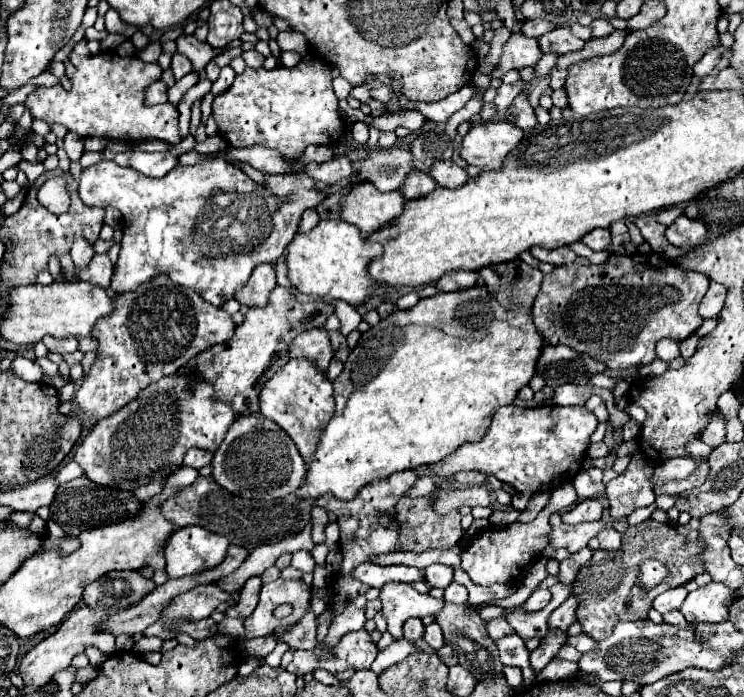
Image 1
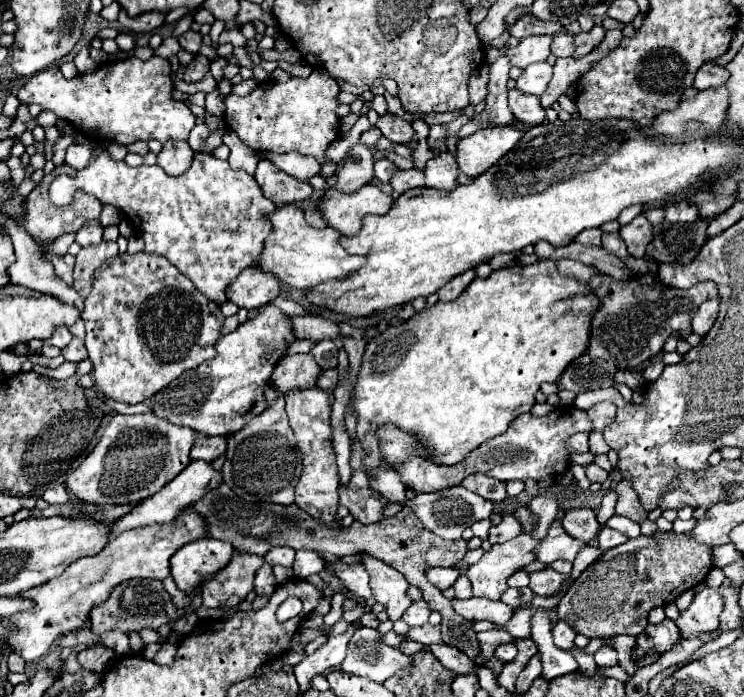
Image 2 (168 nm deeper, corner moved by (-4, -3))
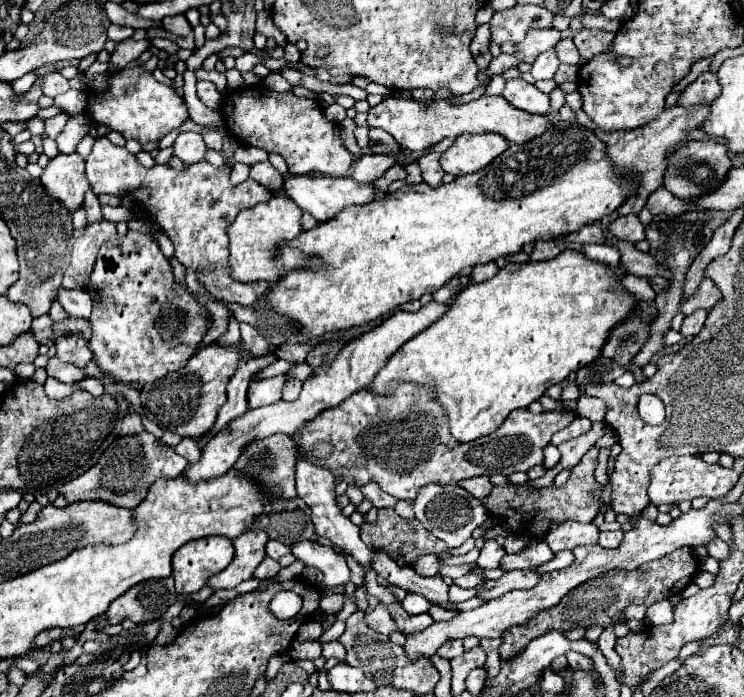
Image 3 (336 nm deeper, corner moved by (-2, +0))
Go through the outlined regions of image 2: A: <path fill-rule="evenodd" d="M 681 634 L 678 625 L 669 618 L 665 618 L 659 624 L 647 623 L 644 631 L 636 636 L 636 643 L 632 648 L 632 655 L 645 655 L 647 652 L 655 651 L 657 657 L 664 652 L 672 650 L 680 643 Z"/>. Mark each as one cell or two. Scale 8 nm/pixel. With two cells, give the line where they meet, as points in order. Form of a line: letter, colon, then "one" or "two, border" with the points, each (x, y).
A: one

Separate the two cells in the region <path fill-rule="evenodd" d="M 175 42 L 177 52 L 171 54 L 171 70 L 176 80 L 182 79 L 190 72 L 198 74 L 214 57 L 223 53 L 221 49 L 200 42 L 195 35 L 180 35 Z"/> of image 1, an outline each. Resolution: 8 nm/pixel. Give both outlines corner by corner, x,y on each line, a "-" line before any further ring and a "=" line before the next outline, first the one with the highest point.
180,35
175,42
177,53
190,59
195,74
204,69
214,57
223,53
221,49
215,49
210,47
208,43
200,42
195,35
=
177,52
171,54
171,57
171,70
174,72
173,75
176,80
182,79
184,75
193,72
192,62
190,62
188,57
180,55
180,53

